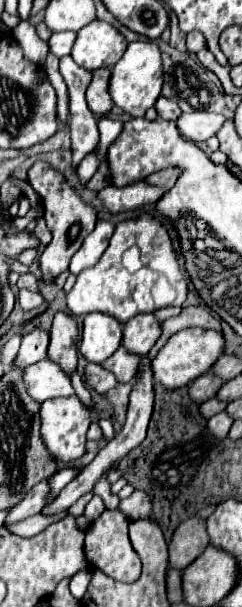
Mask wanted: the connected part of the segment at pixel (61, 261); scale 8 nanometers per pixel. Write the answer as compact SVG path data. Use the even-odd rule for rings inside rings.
M38 161L32 165L32 169L28 171L28 181L30 185L36 189L36 193L40 193L42 203L44 203L44 219L48 229L52 231L52 241L44 247L44 251L40 253L40 271L42 271L42 281L44 283L52 283L62 271L68 269L70 259L74 257L74 253L82 247L86 235L94 229L96 225L96 211L86 205L66 183L64 177L54 171L48 163Z

